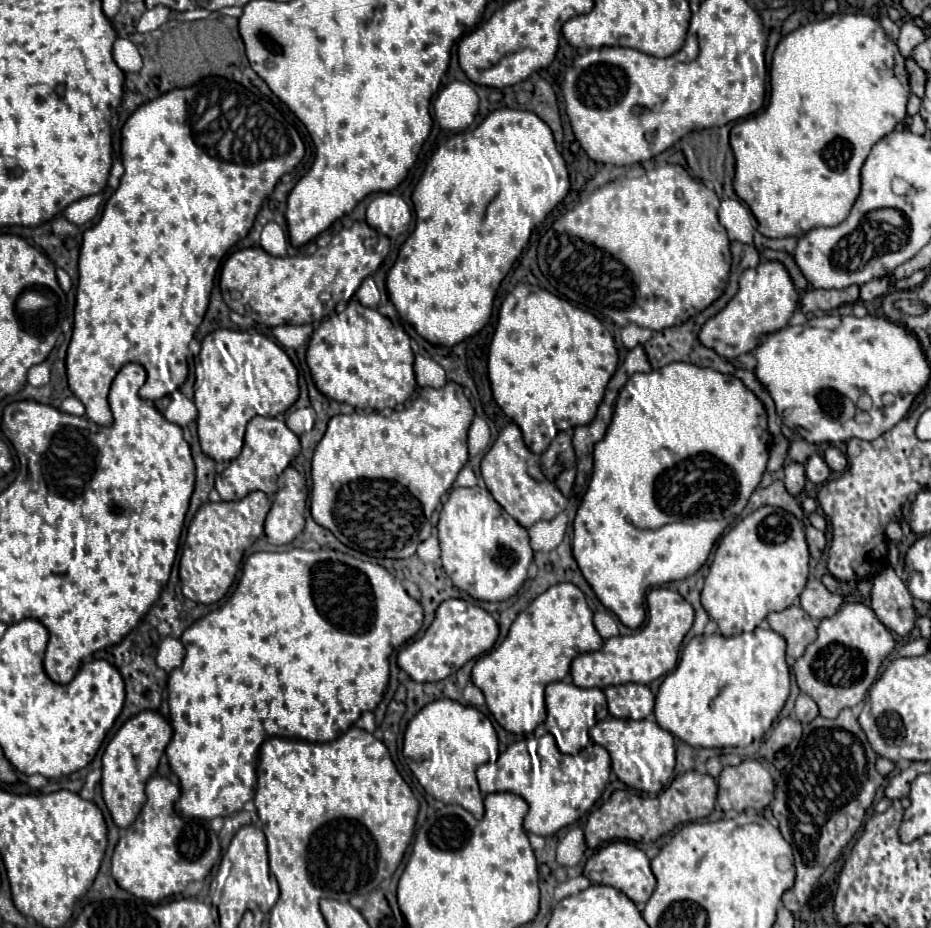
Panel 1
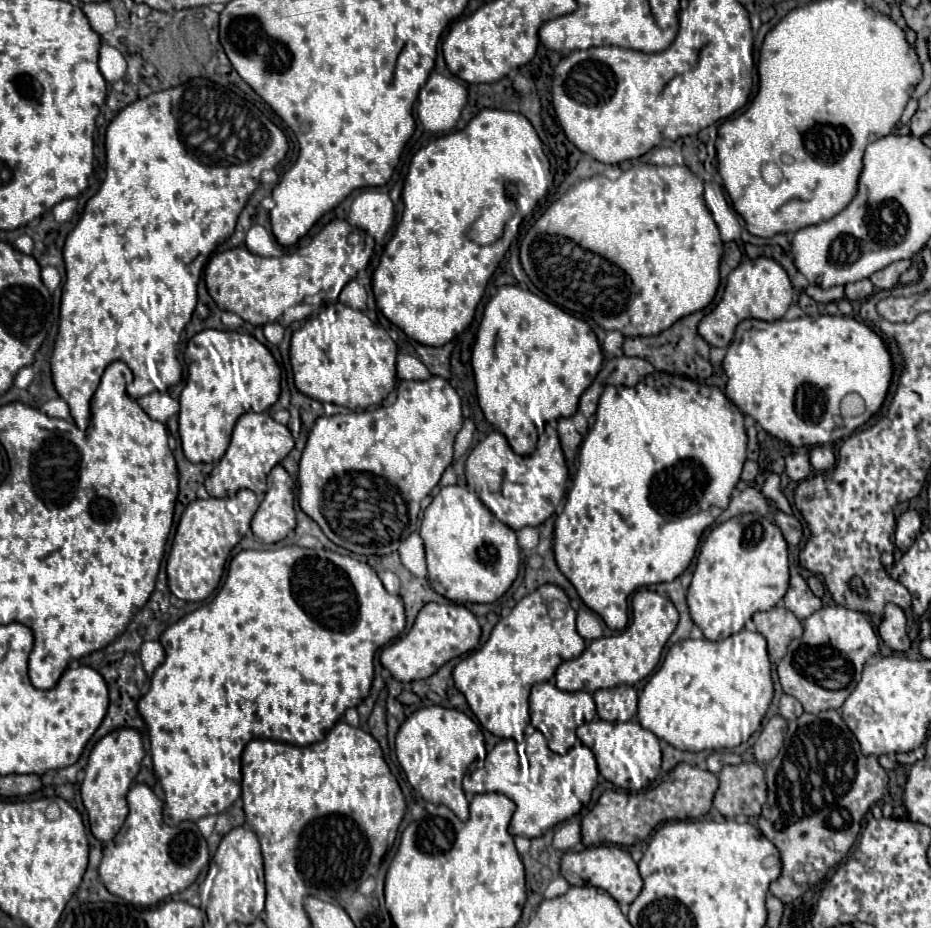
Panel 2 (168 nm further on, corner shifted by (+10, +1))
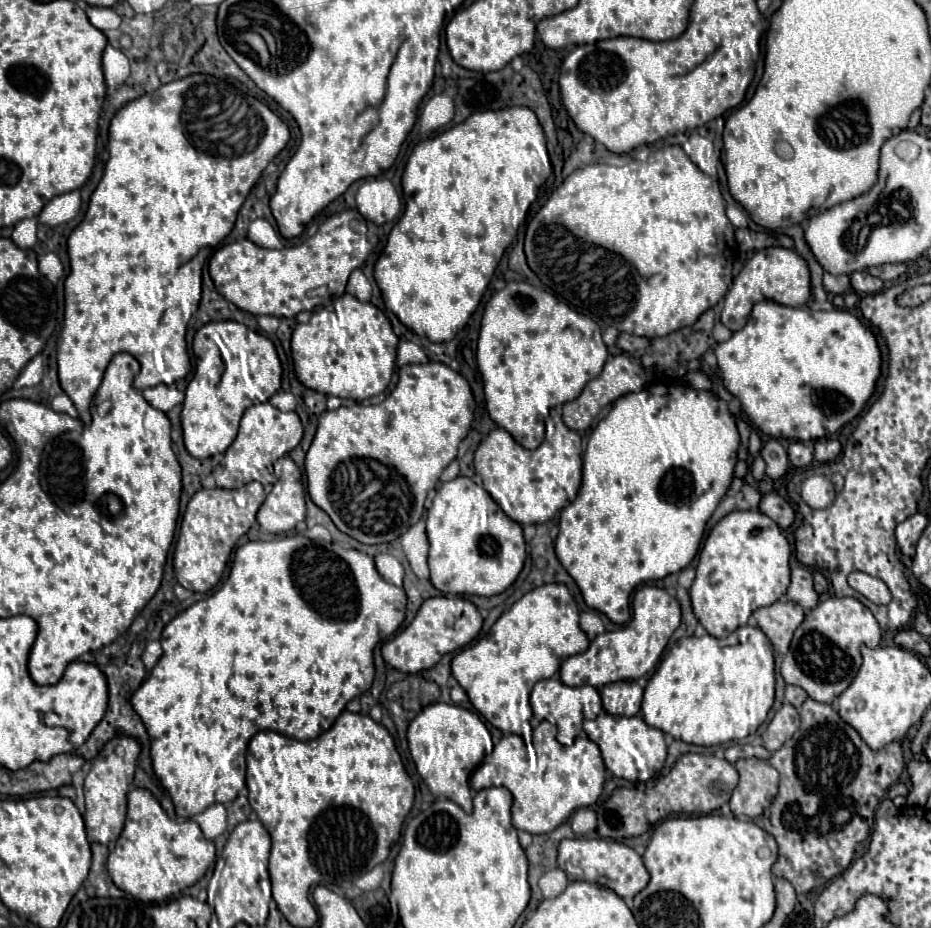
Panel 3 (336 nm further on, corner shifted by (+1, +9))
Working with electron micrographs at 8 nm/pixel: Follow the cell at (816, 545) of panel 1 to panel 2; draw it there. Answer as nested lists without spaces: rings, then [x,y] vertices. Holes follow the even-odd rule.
[[[782,511],[776,513],[774,523],[782,529],[782,533],[784,533],[786,541],[788,541],[790,553],[796,555],[800,551],[800,543],[802,543],[802,523],[794,515],[786,515]]]

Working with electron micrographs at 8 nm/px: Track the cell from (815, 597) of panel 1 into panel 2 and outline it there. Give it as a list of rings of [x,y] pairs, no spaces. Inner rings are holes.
[[[792,575],[788,593],[784,595],[784,605],[790,609],[800,621],[810,617],[814,611],[822,607],[822,599],[816,597],[802,575]]]

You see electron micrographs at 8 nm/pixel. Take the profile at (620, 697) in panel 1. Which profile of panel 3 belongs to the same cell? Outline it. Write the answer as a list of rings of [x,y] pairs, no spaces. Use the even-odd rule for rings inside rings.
[[[619,681],[619,683],[605,685],[601,689],[601,699],[607,713],[617,717],[621,715],[631,717],[637,715],[637,711],[641,709],[643,689],[635,681]]]

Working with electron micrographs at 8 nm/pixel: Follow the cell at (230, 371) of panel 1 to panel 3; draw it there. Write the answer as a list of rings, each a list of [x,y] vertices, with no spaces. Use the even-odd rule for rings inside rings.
[[[235,321],[203,325],[193,339],[195,375],[185,389],[181,409],[183,441],[189,455],[207,459],[225,453],[237,437],[239,421],[249,405],[265,403],[281,387],[281,363],[275,345],[261,333]]]

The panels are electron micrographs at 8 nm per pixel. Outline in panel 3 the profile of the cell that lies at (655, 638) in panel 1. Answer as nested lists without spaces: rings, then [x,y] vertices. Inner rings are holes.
[[[655,585],[641,587],[633,595],[631,607],[633,607],[633,617],[625,627],[597,635],[585,653],[567,657],[563,661],[559,669],[559,677],[565,685],[601,687],[615,681],[633,681],[655,669],[669,637],[681,623],[681,607],[675,597],[671,597],[665,589],[659,589]]]

